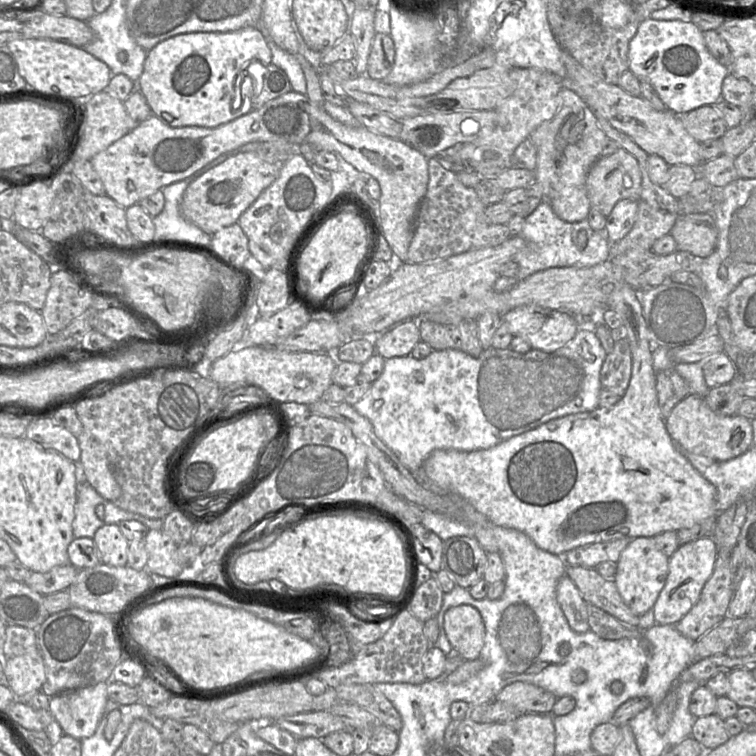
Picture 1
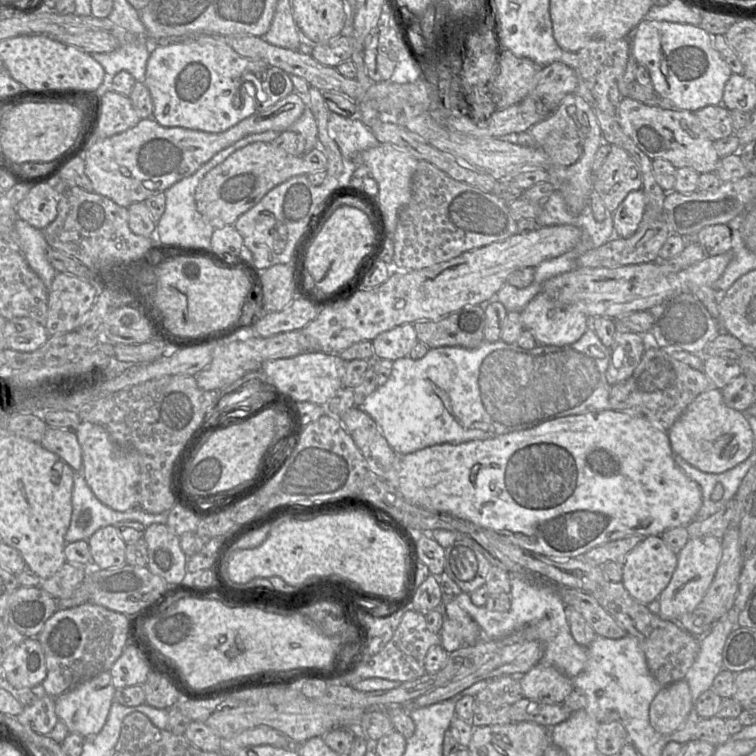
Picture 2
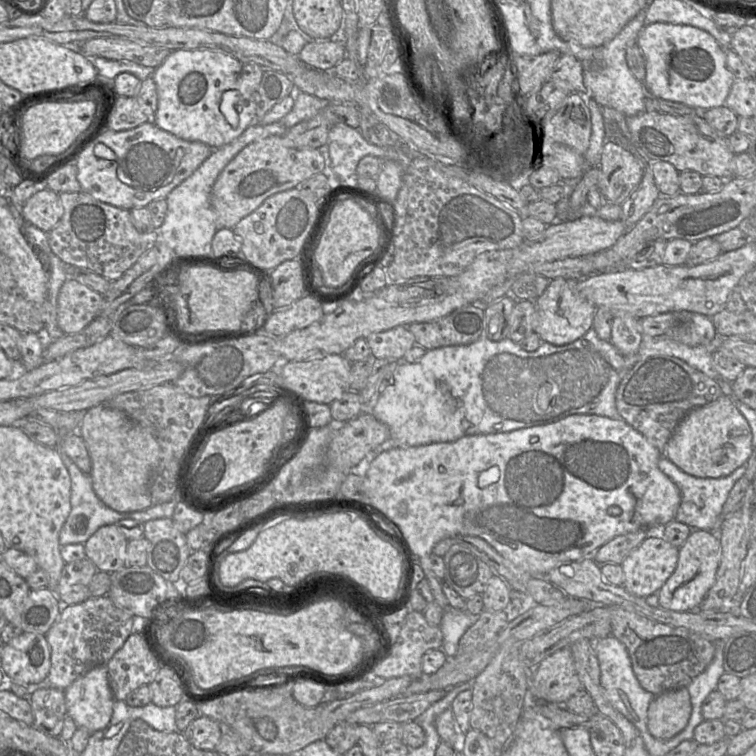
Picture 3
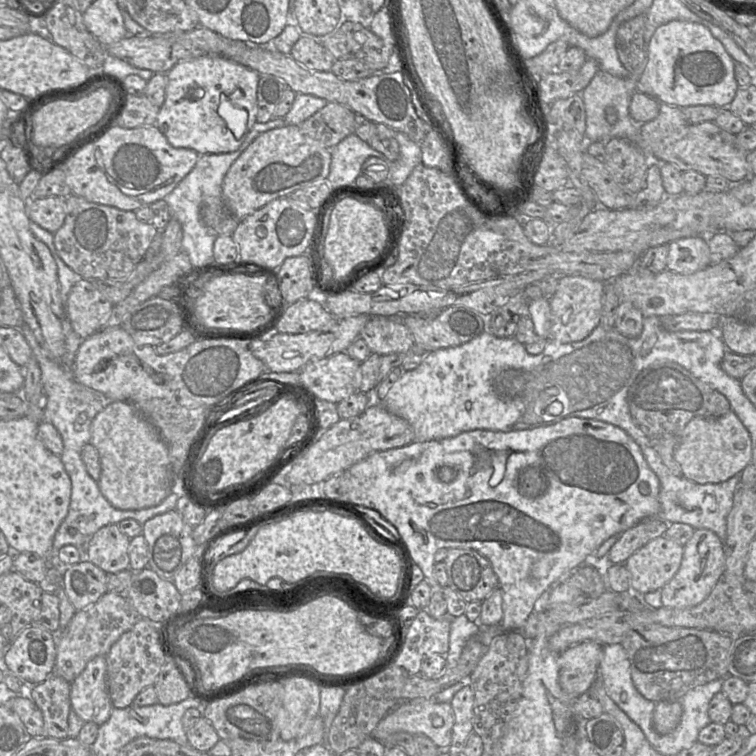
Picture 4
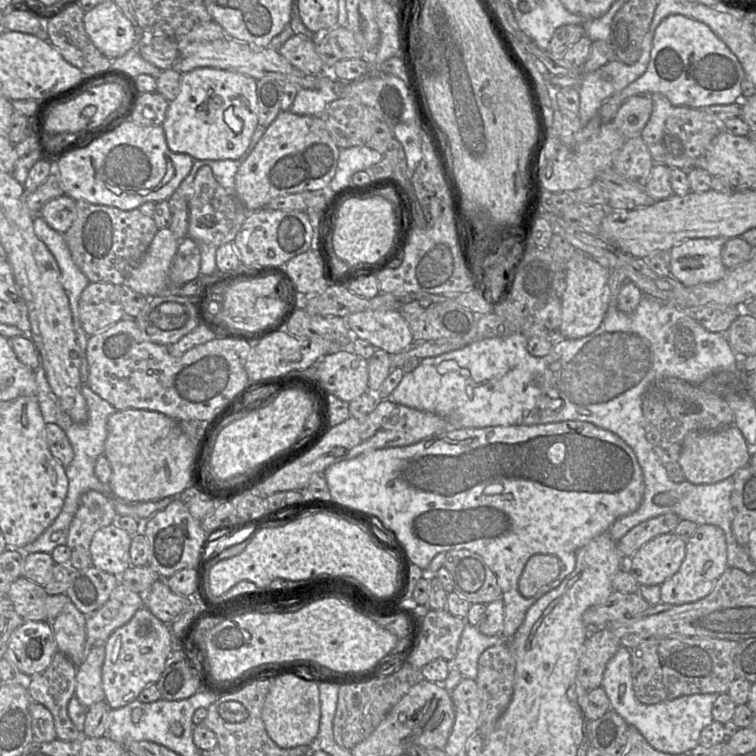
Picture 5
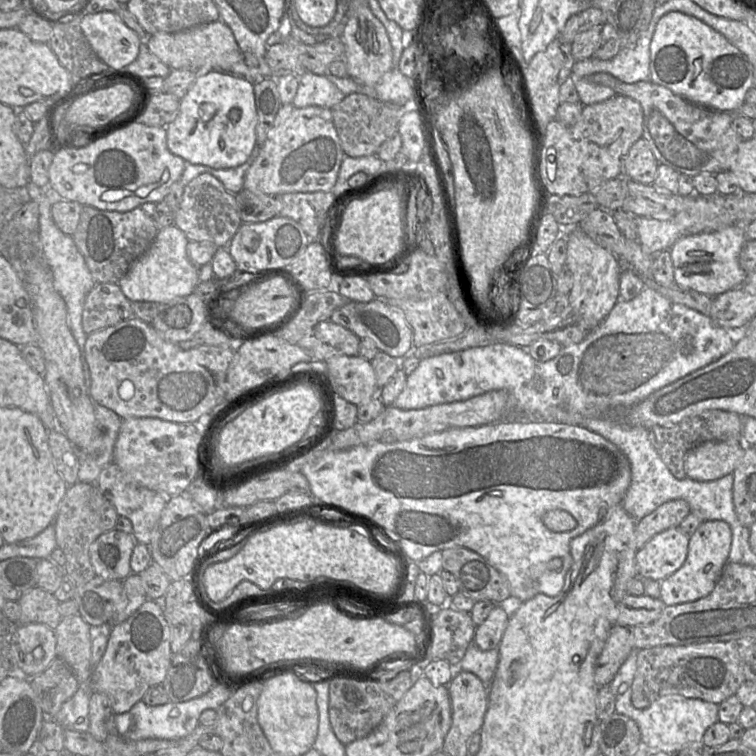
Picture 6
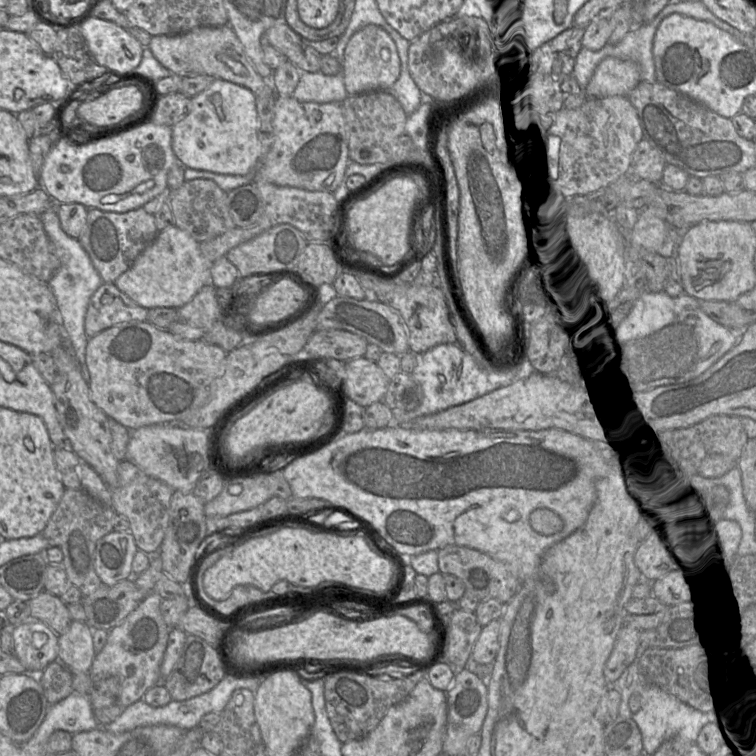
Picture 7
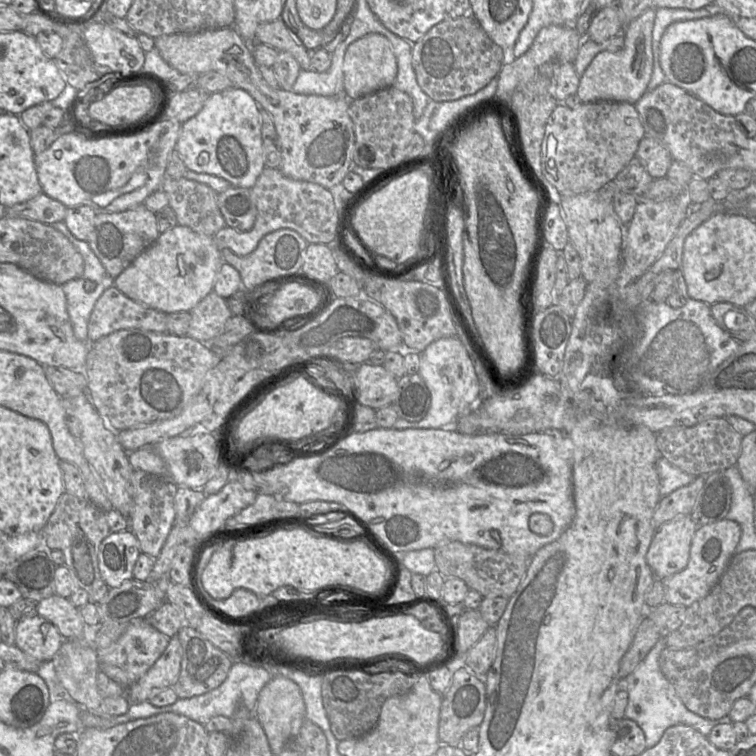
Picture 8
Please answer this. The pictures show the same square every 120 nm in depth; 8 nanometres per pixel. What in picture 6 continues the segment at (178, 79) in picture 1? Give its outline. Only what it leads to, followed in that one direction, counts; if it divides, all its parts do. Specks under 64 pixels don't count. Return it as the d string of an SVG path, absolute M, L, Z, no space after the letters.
M220 70L202 72L185 96L175 119L166 126L168 149L186 163L214 169L244 164L256 143L257 111L254 84Z

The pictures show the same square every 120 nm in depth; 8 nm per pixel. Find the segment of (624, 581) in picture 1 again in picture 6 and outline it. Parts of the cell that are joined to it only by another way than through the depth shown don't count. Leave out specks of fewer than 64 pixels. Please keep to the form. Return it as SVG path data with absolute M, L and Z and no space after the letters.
M679 526L653 536L636 552L637 577L662 581L676 572L687 558L690 536Z

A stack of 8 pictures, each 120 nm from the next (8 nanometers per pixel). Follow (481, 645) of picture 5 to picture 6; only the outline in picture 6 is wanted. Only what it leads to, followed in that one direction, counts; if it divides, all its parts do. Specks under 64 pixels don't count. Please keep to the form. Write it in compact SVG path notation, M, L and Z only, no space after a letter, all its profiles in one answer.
M471 643L460 662L460 668L463 671L475 674L489 687L494 678L498 660L499 651L497 648L483 651L476 644Z

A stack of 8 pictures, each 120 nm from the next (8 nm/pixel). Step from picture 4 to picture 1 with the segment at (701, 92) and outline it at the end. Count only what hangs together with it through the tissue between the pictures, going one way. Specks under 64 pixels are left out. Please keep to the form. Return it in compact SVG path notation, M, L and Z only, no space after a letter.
M654 20L640 22L628 48L628 69L640 80L647 80L656 90L667 109L676 115L686 115L701 106L711 106L721 97L724 78L729 68L720 64L705 46L703 33L692 22L680 20Z

